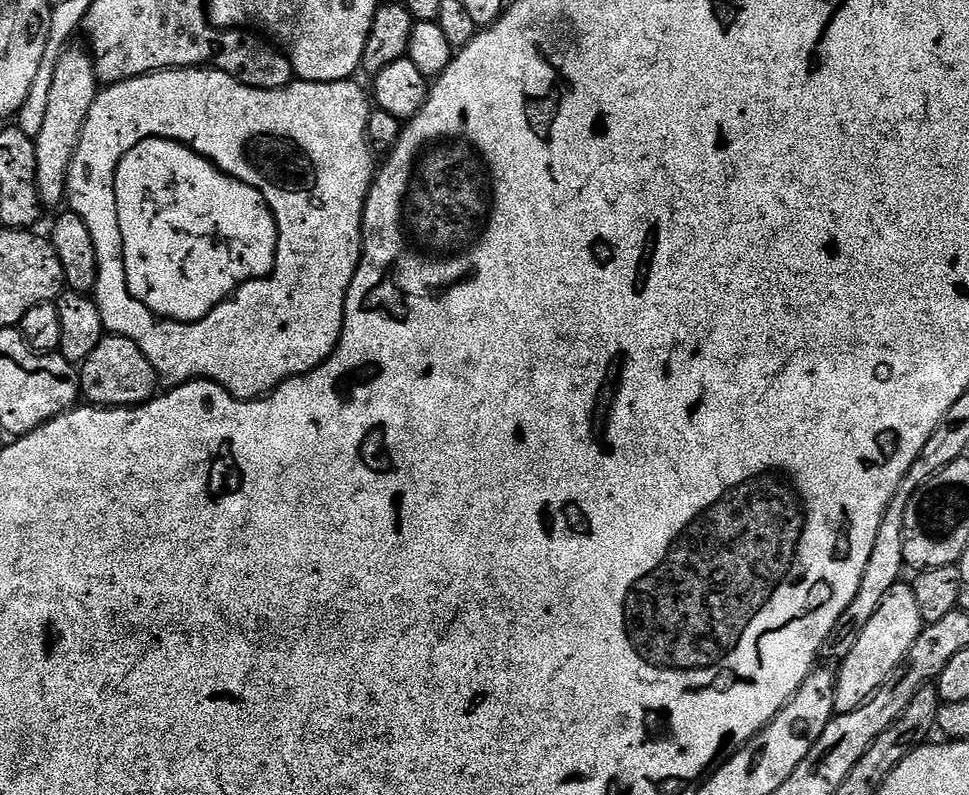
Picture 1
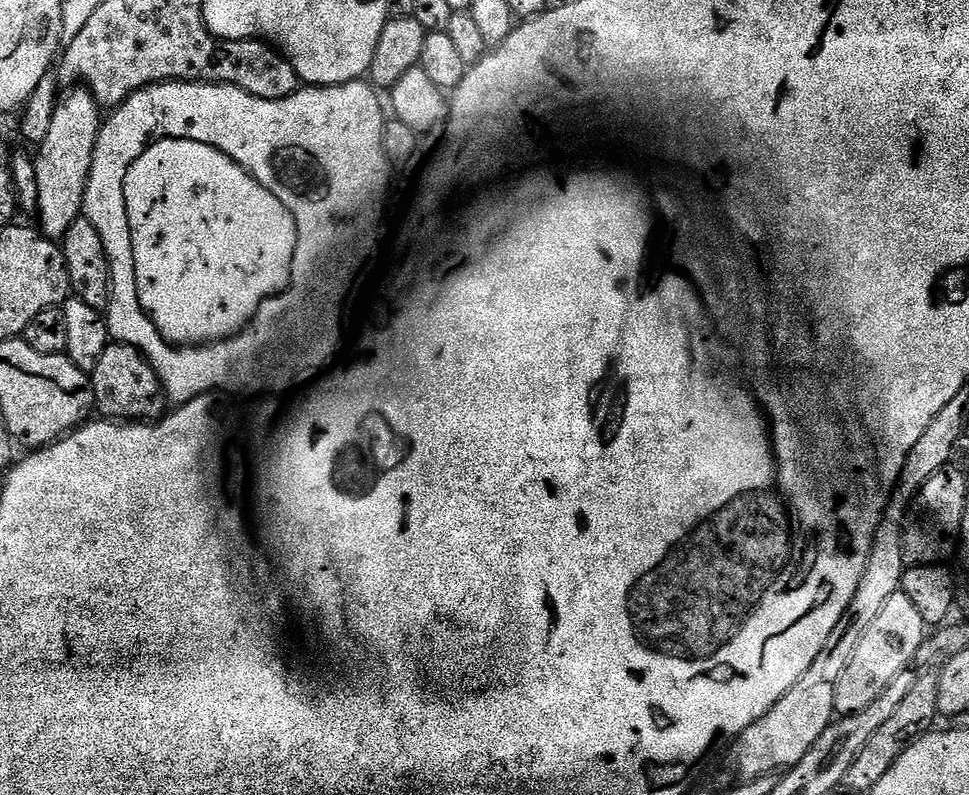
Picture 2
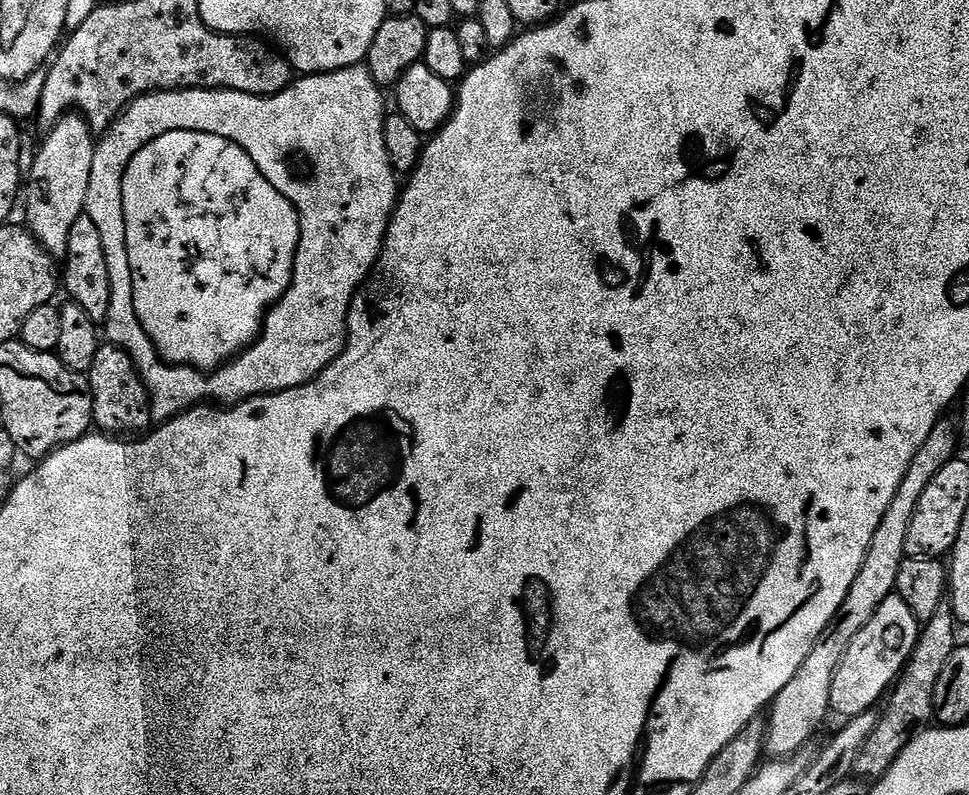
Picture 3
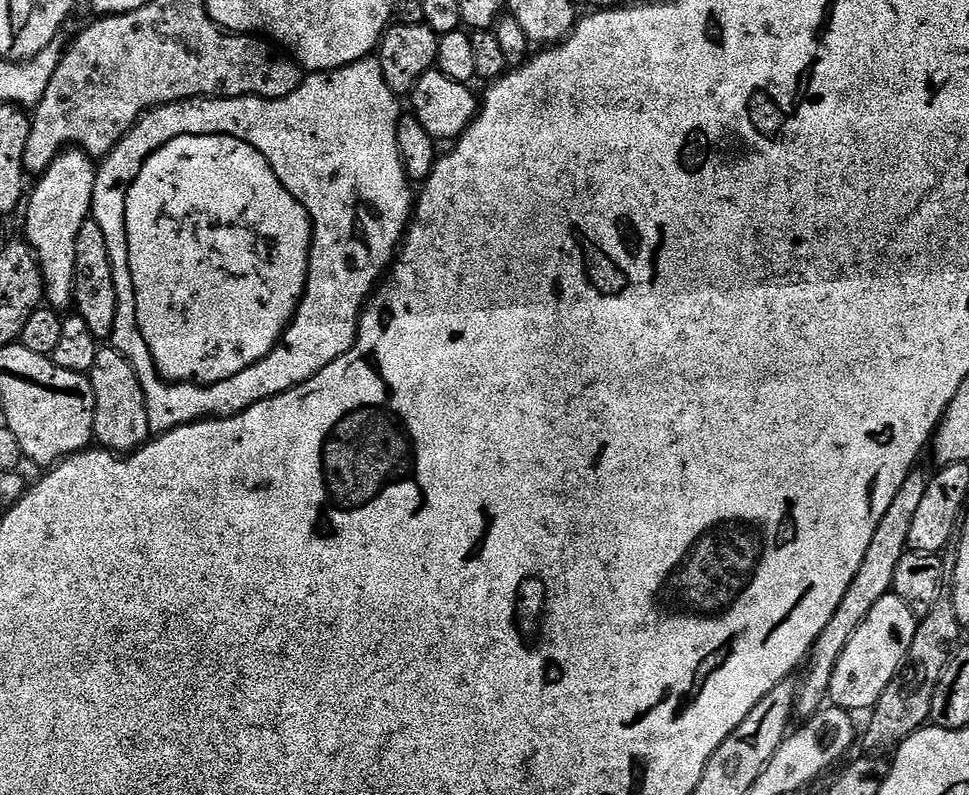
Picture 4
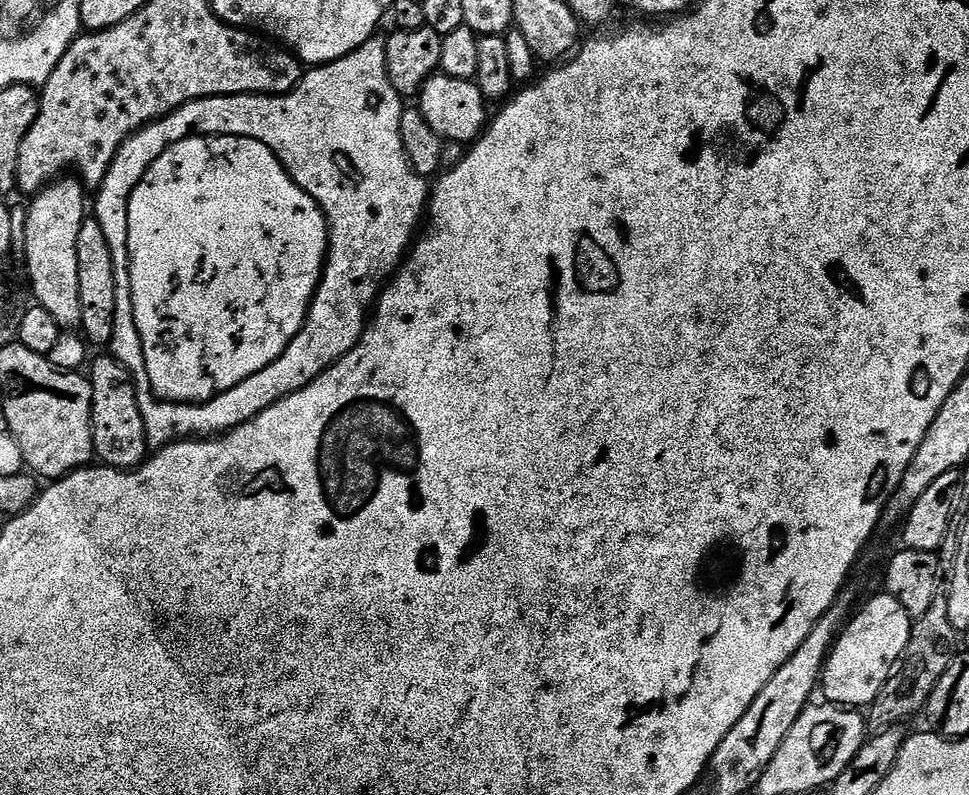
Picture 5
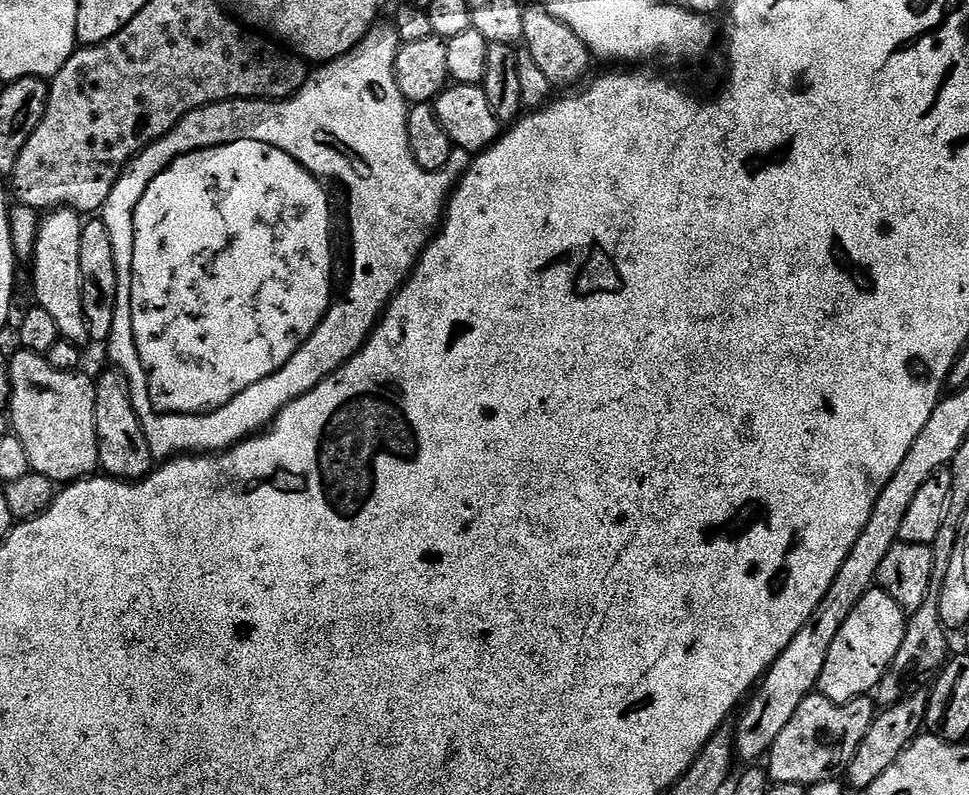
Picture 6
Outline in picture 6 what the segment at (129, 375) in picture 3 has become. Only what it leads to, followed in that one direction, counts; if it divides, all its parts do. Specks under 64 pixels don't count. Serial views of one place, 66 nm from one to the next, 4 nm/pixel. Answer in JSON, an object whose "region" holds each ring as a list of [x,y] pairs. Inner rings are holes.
{"region":[[[115,366],[99,377],[95,377],[96,397],[94,398],[94,422],[98,430],[98,454],[100,468],[107,475],[118,479],[135,482],[143,480],[154,468],[154,457],[150,450],[150,442],[146,442],[146,434],[142,430],[142,422],[134,410],[132,396],[128,392],[128,380],[124,373]]]}

